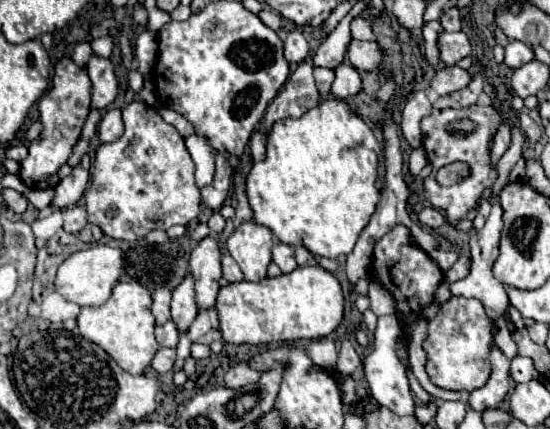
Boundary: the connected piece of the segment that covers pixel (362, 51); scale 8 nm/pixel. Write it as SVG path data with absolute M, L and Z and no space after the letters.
M351 40L347 56L357 70L367 72L381 72L381 62L385 58L377 42L365 42L365 40Z

